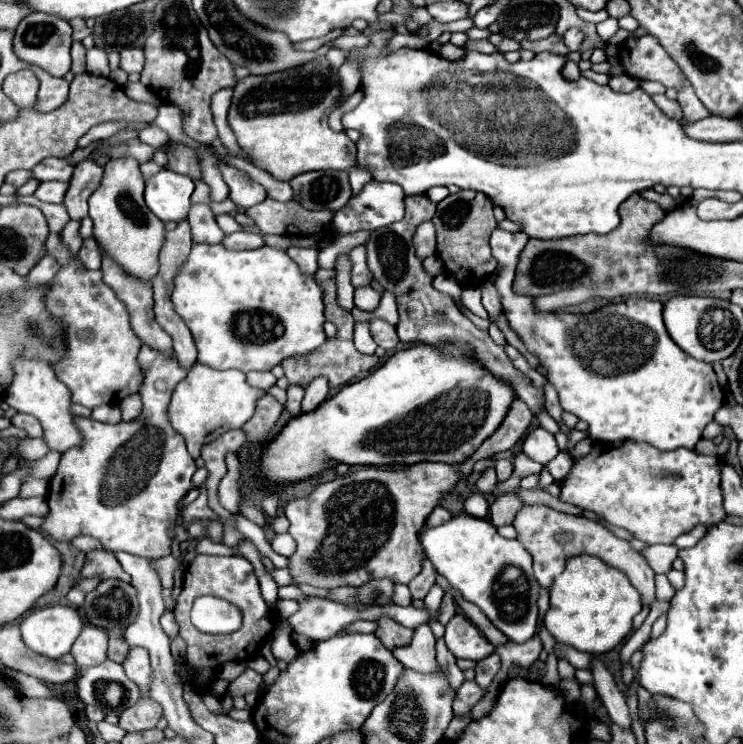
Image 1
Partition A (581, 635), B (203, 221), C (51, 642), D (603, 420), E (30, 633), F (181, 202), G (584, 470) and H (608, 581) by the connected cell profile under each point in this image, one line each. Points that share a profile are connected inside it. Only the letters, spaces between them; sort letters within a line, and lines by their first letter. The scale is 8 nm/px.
A H
B
C E
D
F
G

